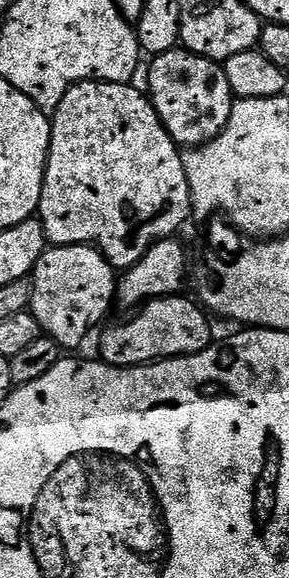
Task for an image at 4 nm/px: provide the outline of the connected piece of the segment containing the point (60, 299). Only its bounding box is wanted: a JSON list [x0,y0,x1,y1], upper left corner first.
[31,245,117,348]

